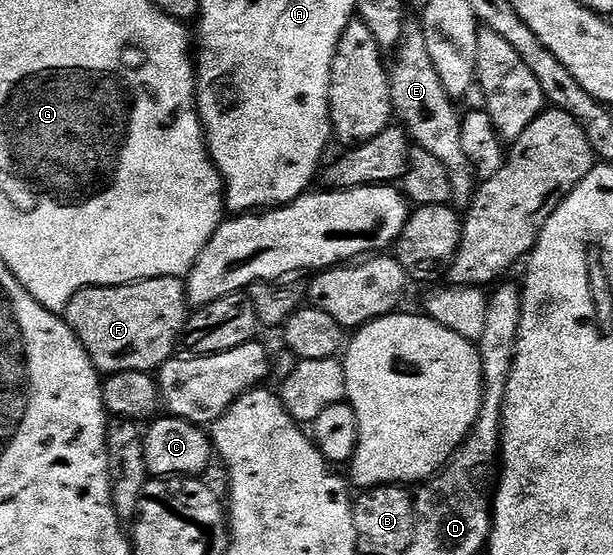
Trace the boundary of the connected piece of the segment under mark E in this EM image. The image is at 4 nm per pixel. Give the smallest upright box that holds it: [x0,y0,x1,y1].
[390,24,477,211]

